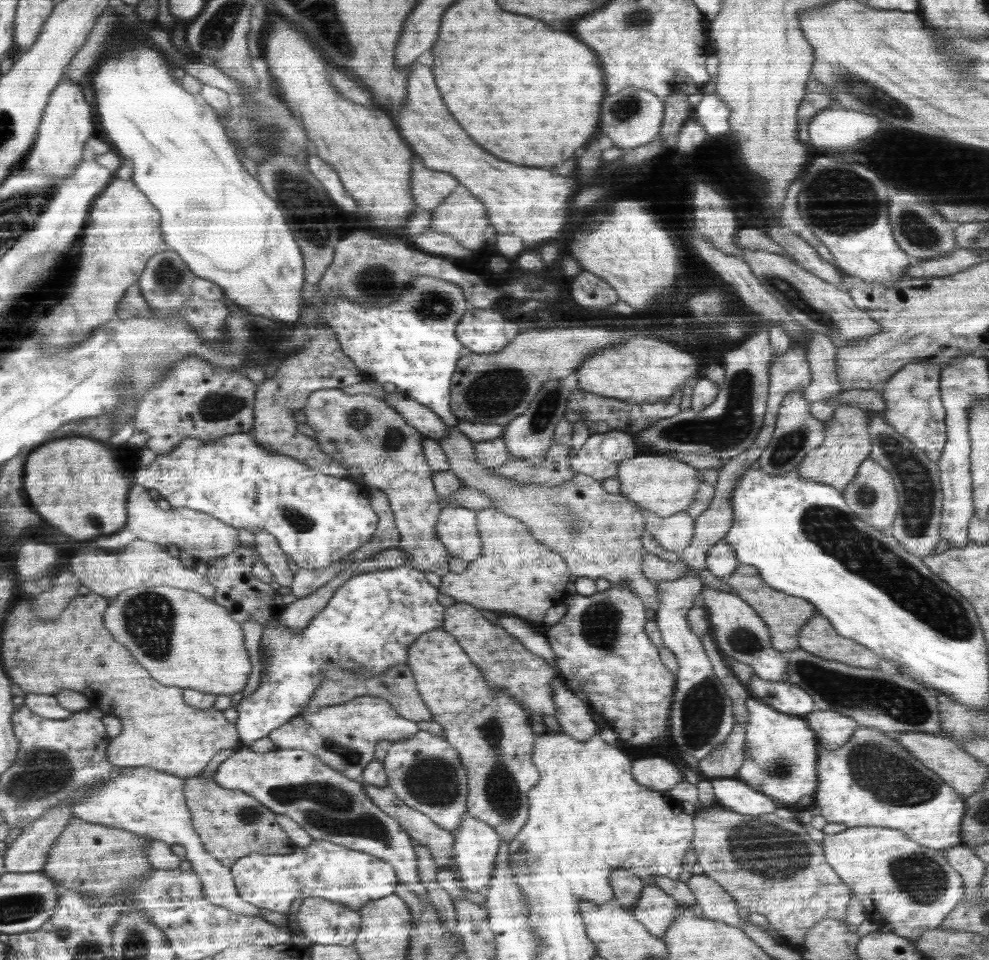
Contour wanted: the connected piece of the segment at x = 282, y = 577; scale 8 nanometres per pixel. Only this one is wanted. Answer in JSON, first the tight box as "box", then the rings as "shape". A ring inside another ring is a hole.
{"box":[252,530,293,591],"shape":[[[257,530],[252,533],[255,538],[256,556],[272,572],[273,580],[278,582],[284,591],[287,591],[292,584],[293,573],[288,567],[289,559],[287,559],[287,554],[278,544],[277,537],[272,536],[265,530]]]}

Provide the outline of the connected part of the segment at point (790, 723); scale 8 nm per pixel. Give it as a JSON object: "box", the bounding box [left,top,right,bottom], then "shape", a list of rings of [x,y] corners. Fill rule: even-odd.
{"box":[736,698,819,806],"shape":[[[756,698],[745,700],[748,711],[746,738],[748,738],[748,748],[745,762],[742,763],[736,778],[754,787],[754,790],[762,794],[771,796],[777,802],[784,802],[784,806],[798,802],[802,796],[815,795],[818,787],[817,763],[819,756],[817,753],[818,741],[816,733],[809,727],[809,723],[803,716],[787,715],[778,712],[770,705],[764,704]]]}

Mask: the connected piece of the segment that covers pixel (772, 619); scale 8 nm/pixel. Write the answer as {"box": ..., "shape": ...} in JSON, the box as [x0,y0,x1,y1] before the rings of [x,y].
{"box":[724,565,818,652],"shape":[[[740,565],[732,574],[725,577],[724,581],[731,590],[735,590],[741,600],[752,605],[754,610],[757,610],[758,616],[762,617],[762,621],[766,622],[766,629],[770,630],[774,649],[786,652],[801,647],[801,642],[797,640],[798,632],[802,632],[802,628],[806,626],[812,616],[818,615],[816,606],[796,595],[790,596],[781,590],[766,586],[755,566]]]}

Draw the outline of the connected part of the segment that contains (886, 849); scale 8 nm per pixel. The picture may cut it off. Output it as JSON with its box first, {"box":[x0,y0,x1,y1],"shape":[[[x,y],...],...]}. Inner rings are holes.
{"box":[822,826,964,941],"shape":[[[878,826],[848,827],[837,834],[825,834],[822,844],[826,844],[826,860],[830,860],[828,863],[844,884],[851,886],[851,891],[864,906],[864,912],[878,924],[892,924],[892,932],[910,941],[920,938],[926,931],[940,928],[964,896],[964,879],[948,864],[943,849],[928,848],[901,830]]]}

